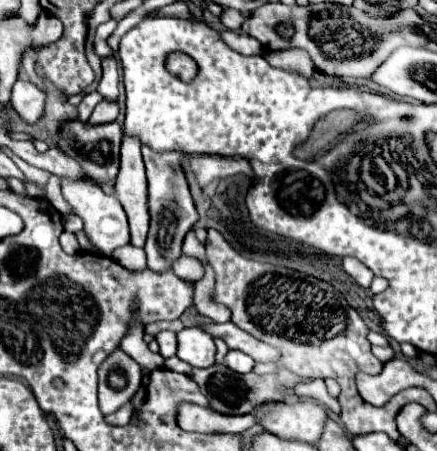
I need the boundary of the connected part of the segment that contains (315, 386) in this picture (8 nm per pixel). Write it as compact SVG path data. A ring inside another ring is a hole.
M314 379L310 383L300 383L298 385L298 391L296 391L298 397L308 397L308 399L314 399L314 401L320 401L322 405L326 405L328 409L332 409L336 415L340 415L340 403L336 397L332 397L328 391L326 391L326 385L322 379Z

